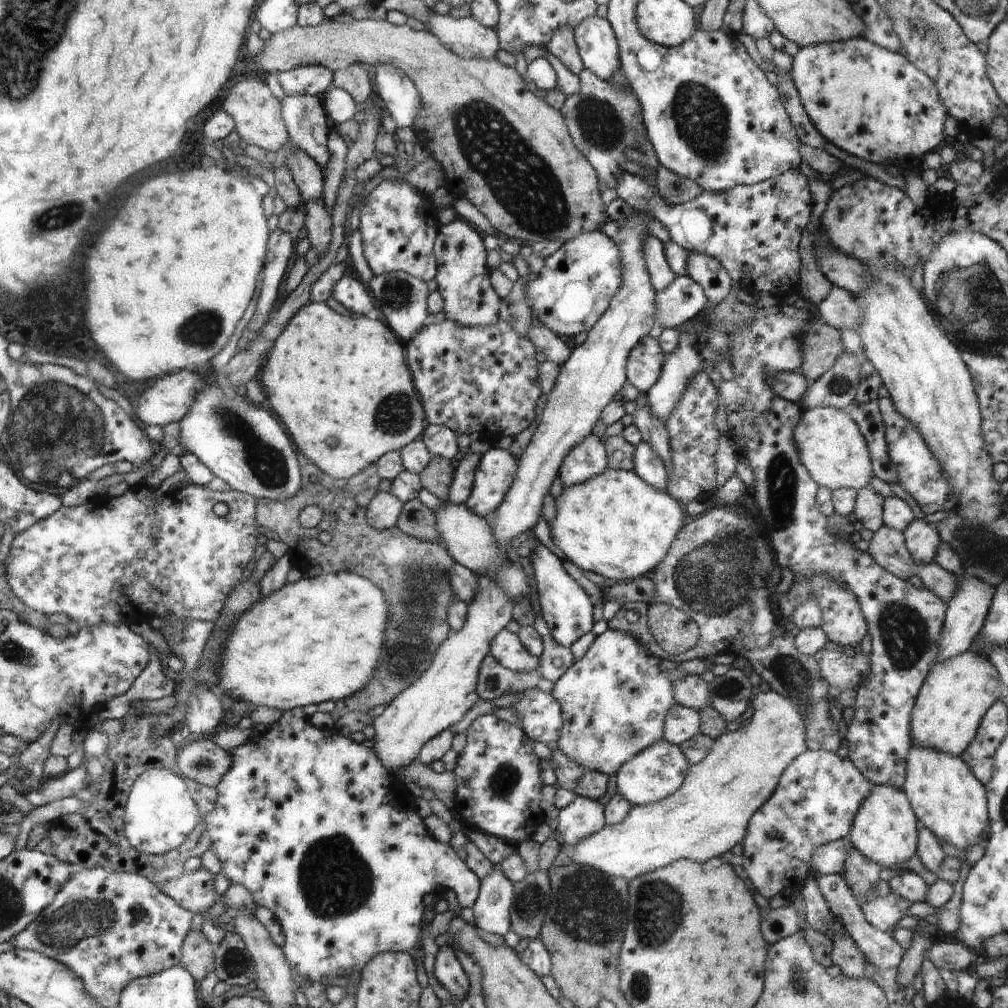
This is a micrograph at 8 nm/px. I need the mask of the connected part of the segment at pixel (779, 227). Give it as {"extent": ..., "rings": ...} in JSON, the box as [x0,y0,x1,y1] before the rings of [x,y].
{"extent":[617,169,813,290],"rings":[[[799,169],[786,171],[784,174],[753,185],[738,185],[722,192],[703,190],[702,194],[682,204],[669,203],[658,194],[656,188],[642,177],[626,171],[626,174],[621,176],[621,184],[617,188],[617,193],[622,200],[628,202],[628,206],[631,206],[633,210],[645,211],[654,220],[661,222],[667,230],[670,240],[678,246],[689,252],[702,251],[715,258],[726,269],[733,286],[738,286],[740,290],[742,289],[741,286],[750,286],[752,268],[754,268],[754,274],[756,272],[758,272],[758,276],[764,274],[764,280],[768,278],[768,282],[772,278],[770,274],[774,274],[774,280],[780,278],[780,282],[784,282],[782,266],[784,268],[796,268],[796,290],[798,290],[798,284],[801,284],[801,280],[798,280],[798,272],[801,272],[800,266],[802,264],[800,264],[801,256],[796,254],[796,244],[800,242],[800,238],[802,238],[804,230],[813,216],[813,196],[809,189],[809,180]]]}

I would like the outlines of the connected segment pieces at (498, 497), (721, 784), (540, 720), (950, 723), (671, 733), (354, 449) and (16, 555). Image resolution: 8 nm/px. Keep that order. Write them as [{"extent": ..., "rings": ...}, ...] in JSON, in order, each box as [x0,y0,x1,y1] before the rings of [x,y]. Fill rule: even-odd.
[{"extent":[466,446,519,518],"rings":[[[490,446],[479,460],[475,482],[466,505],[474,514],[489,518],[508,496],[519,460],[508,449]]]},{"extent":[561,690,808,880],"rings":[[[772,690],[761,691],[751,704],[754,714],[750,722],[741,729],[728,731],[717,738],[704,760],[689,765],[685,782],[678,791],[655,803],[633,805],[633,810],[621,823],[605,825],[578,844],[570,846],[561,843],[570,860],[568,864],[586,865],[610,876],[632,880],[680,859],[690,859],[699,863],[716,859],[728,852],[732,846],[740,844],[750,818],[772,796],[784,769],[804,750],[808,750],[804,744],[803,716],[798,710],[800,704],[786,702],[785,697]]]},{"extent":[510,688,564,745],"rings":[[[539,688],[516,695],[520,701],[510,708],[515,708],[520,724],[530,740],[554,745],[561,736],[564,713],[561,703]]]},{"extent":[912,649,1006,756],"rings":[[[971,649],[945,661],[934,662],[913,708],[912,744],[962,756],[977,738],[981,720],[988,714],[990,706],[1004,694],[1006,690],[1000,673],[988,656]]]},{"extent":[663,702,700,745],"rings":[[[676,702],[665,716],[663,738],[670,744],[681,745],[699,732],[700,723],[699,711]]]},{"extent":[260,300,425,479],"rings":[[[310,300],[308,304],[298,310],[278,335],[260,372],[260,381],[267,395],[268,406],[275,412],[282,424],[285,424],[286,428],[289,429],[290,436],[293,436],[294,442],[298,445],[302,455],[309,457],[318,468],[322,469],[322,472],[335,479],[349,479],[351,476],[357,475],[360,471],[364,471],[369,464],[376,463],[387,452],[399,451],[402,447],[408,446],[424,430],[425,410],[422,410],[421,396],[416,392],[417,388],[414,388],[415,384],[412,382],[410,370],[404,362],[402,342],[394,336],[394,332],[386,324],[380,322],[380,317],[344,315],[328,307],[325,302]]]},{"extent":[4,482,258,627],"rings":[[[189,482],[187,486],[181,489],[172,489],[162,498],[162,502],[155,503],[156,498],[153,489],[148,486],[139,484],[130,487],[124,494],[113,497],[109,492],[102,495],[94,495],[84,504],[77,507],[59,508],[52,516],[41,520],[40,523],[34,525],[30,530],[19,534],[11,544],[11,550],[4,566],[9,569],[9,581],[17,595],[34,610],[50,614],[66,614],[70,620],[76,620],[80,627],[89,627],[100,623],[108,623],[115,625],[130,625],[135,621],[150,622],[151,619],[158,617],[164,618],[168,615],[176,615],[187,619],[196,619],[197,621],[214,621],[221,615],[220,610],[225,608],[224,602],[228,602],[233,588],[238,582],[244,578],[244,570],[250,564],[252,556],[254,556],[254,548],[256,548],[256,530],[258,530],[257,512],[254,512],[254,496],[251,494],[242,494],[242,491],[234,489],[228,491],[208,490],[205,485]],[[225,502],[228,505],[228,514],[226,516],[217,516],[214,514],[215,504]]]}]

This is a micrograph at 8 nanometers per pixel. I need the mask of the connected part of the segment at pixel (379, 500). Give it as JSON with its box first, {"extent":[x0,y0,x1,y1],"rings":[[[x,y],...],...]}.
{"extent":[368,492,404,531],"rings":[[[378,492],[368,508],[368,523],[379,531],[397,526],[404,503],[391,492]]]}

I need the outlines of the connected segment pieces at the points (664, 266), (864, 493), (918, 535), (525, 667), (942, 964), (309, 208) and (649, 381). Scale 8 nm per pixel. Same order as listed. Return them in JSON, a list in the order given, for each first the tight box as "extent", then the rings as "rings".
[{"extent":[643,233,676,291],"rings":[[[650,233],[643,240],[646,268],[649,269],[649,275],[652,277],[653,288],[656,291],[662,290],[676,278],[666,260],[664,243]]]},{"extent":[854,488,883,533],"rings":[[[861,488],[857,491],[854,516],[858,520],[858,528],[867,528],[875,533],[883,525],[883,500],[883,496],[872,488]]]},{"extent":[903,517,942,565],"rings":[[[931,517],[914,519],[903,533],[906,548],[915,563],[927,565],[935,560],[942,540]]]},{"extent":[492,630,540,673],"rings":[[[504,630],[498,632],[492,640],[492,656],[508,670],[521,673],[536,671],[540,666],[540,658],[530,654],[520,642],[518,635]]]},{"extent":[927,940,977,973],"rings":[[[960,940],[957,942],[933,942],[928,949],[927,958],[937,969],[946,969],[958,973],[972,970],[977,961],[976,954]]]},{"extent":[305,197,332,254],"rings":[[[320,197],[305,204],[305,225],[307,238],[312,247],[316,247],[320,254],[332,242],[332,216],[327,204]]]},{"extent":[627,336,666,394],"rings":[[[645,336],[630,351],[627,369],[629,383],[638,388],[642,394],[646,394],[660,378],[665,360],[666,356],[660,341]]]}]

